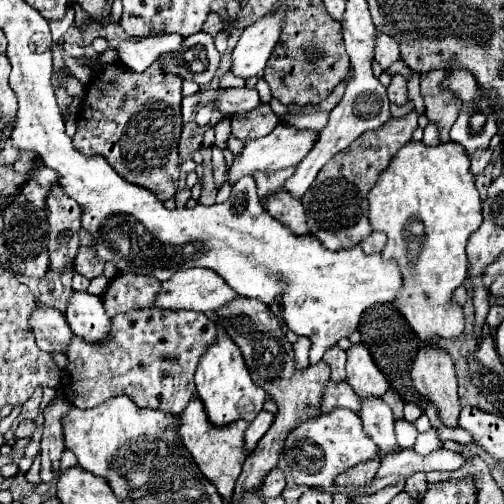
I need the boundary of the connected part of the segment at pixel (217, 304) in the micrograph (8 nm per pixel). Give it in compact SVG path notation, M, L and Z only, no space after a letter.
M190 268L176 272L176 276L162 284L156 306L214 314L224 304L236 300L236 296L238 294L232 292L216 272L208 268Z

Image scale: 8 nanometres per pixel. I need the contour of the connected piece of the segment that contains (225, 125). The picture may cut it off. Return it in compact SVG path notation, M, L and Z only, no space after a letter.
M222 116L222 120L216 122L214 130L216 130L216 142L214 142L214 144L216 144L218 148L224 148L224 146L226 146L226 140L228 140L228 136L230 136L230 120L228 120L226 116Z

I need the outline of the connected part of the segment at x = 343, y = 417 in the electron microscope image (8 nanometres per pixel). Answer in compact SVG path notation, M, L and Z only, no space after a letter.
M334 408L332 412L320 412L314 418L302 420L284 442L284 456L290 468L290 474L296 484L304 484L310 488L326 488L334 484L334 478L356 466L362 460L374 458L378 452L376 444L364 434L362 422L356 412L348 408Z

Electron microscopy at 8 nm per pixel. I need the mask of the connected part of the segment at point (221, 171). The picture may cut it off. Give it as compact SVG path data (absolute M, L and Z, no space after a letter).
M216 154L216 166L214 166L214 182L216 182L216 188L222 188L226 180L226 160L222 154Z

